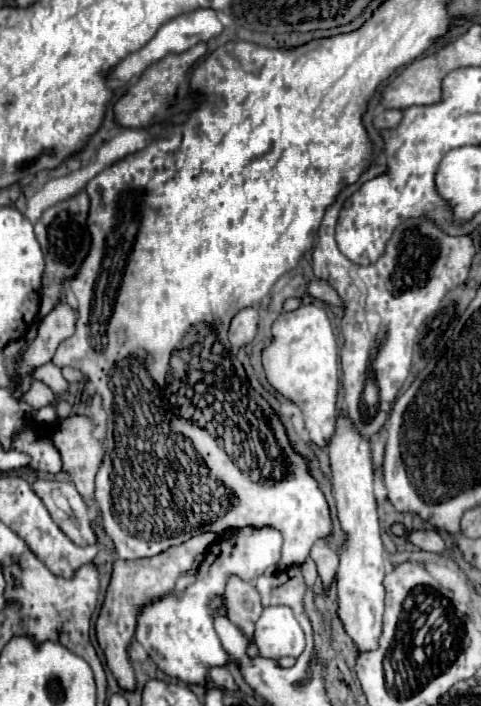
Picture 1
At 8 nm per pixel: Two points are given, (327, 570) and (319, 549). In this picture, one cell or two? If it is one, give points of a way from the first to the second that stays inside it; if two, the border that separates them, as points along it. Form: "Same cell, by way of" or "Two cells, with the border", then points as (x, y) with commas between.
Same cell, by way of (322, 560)

